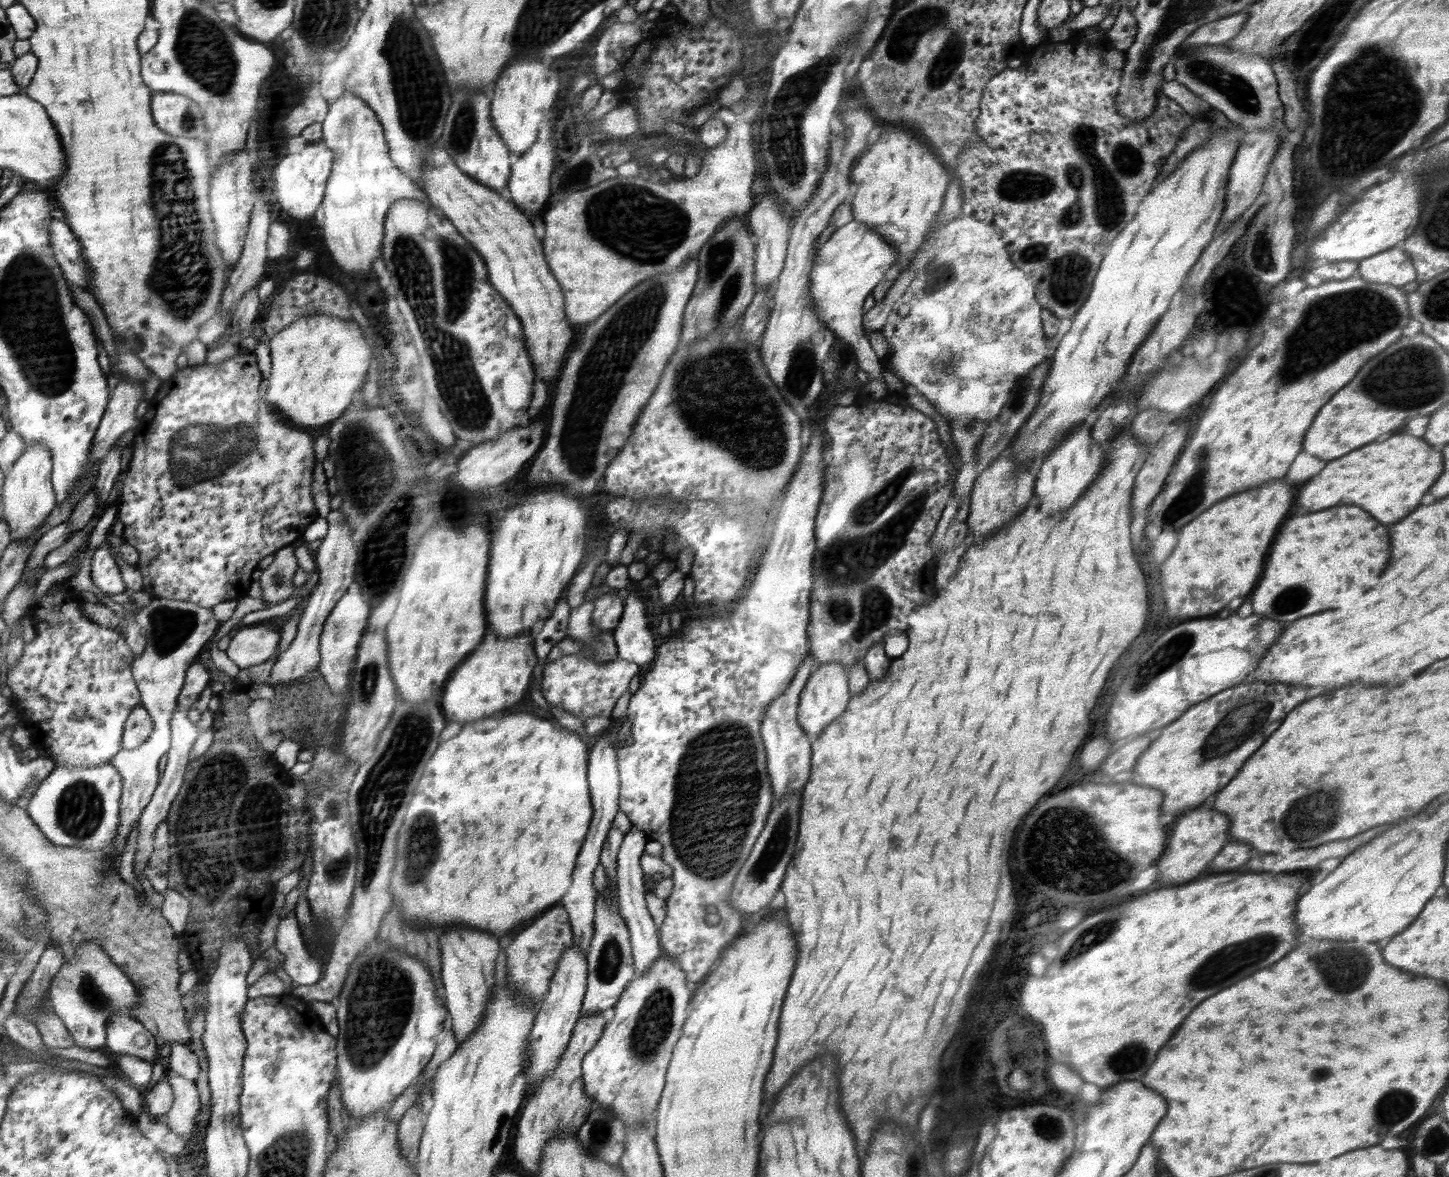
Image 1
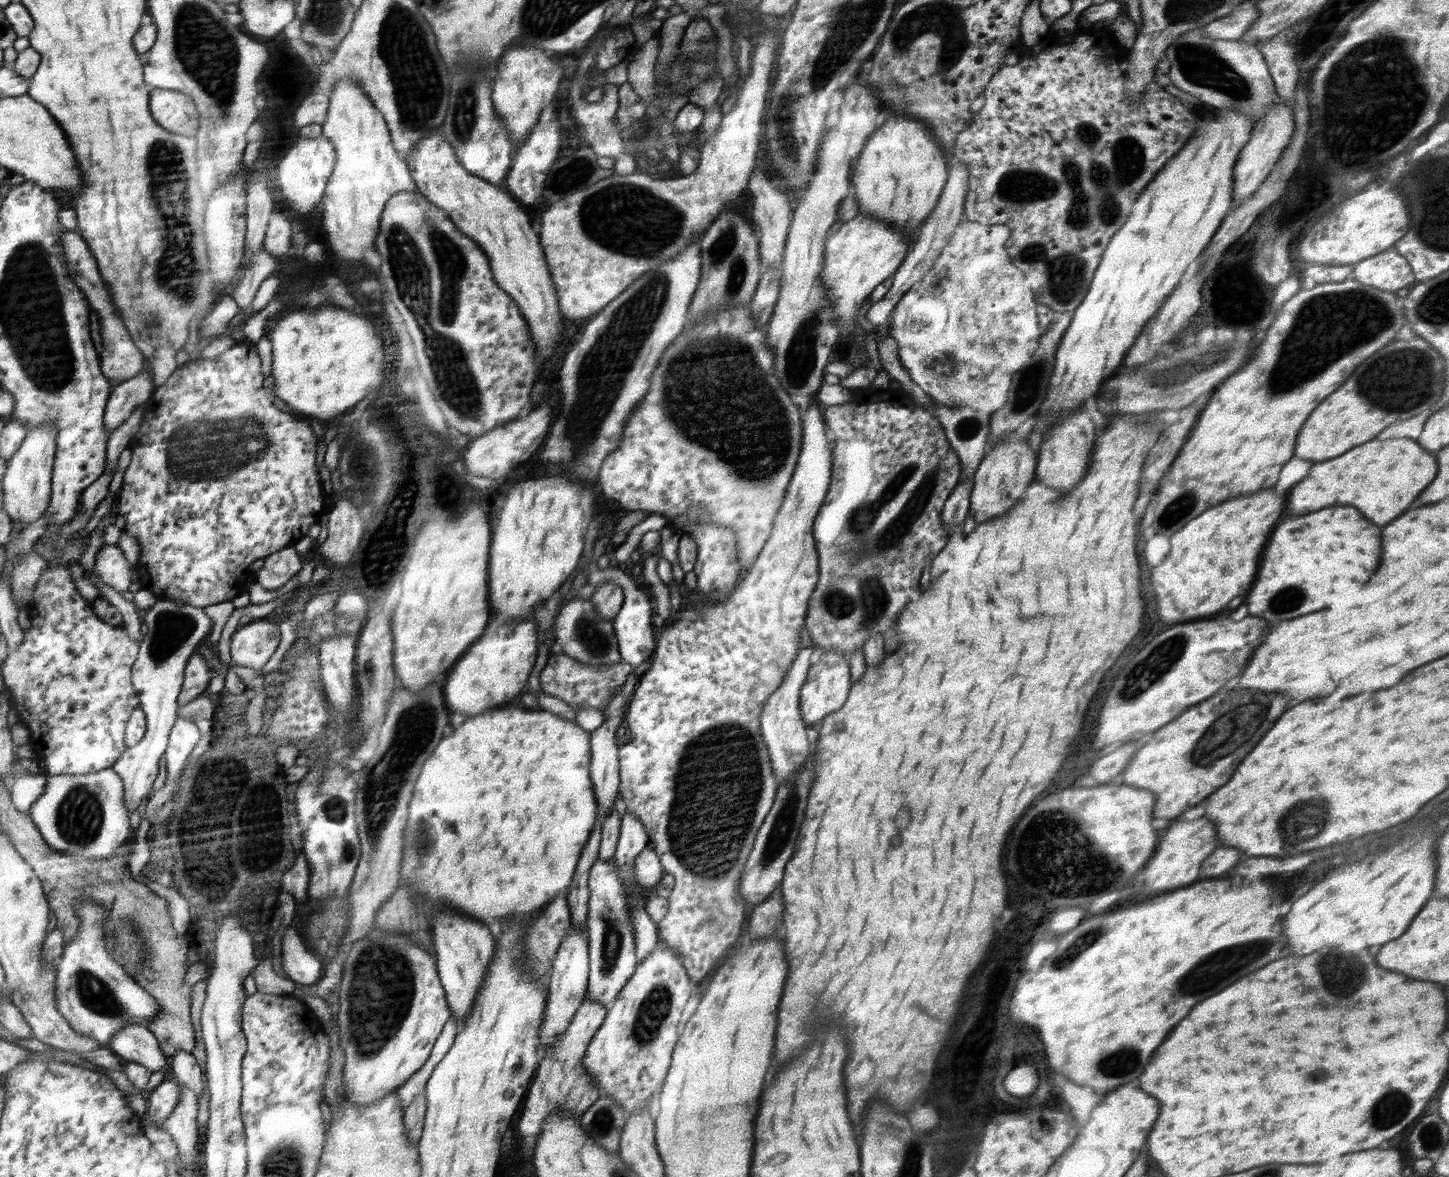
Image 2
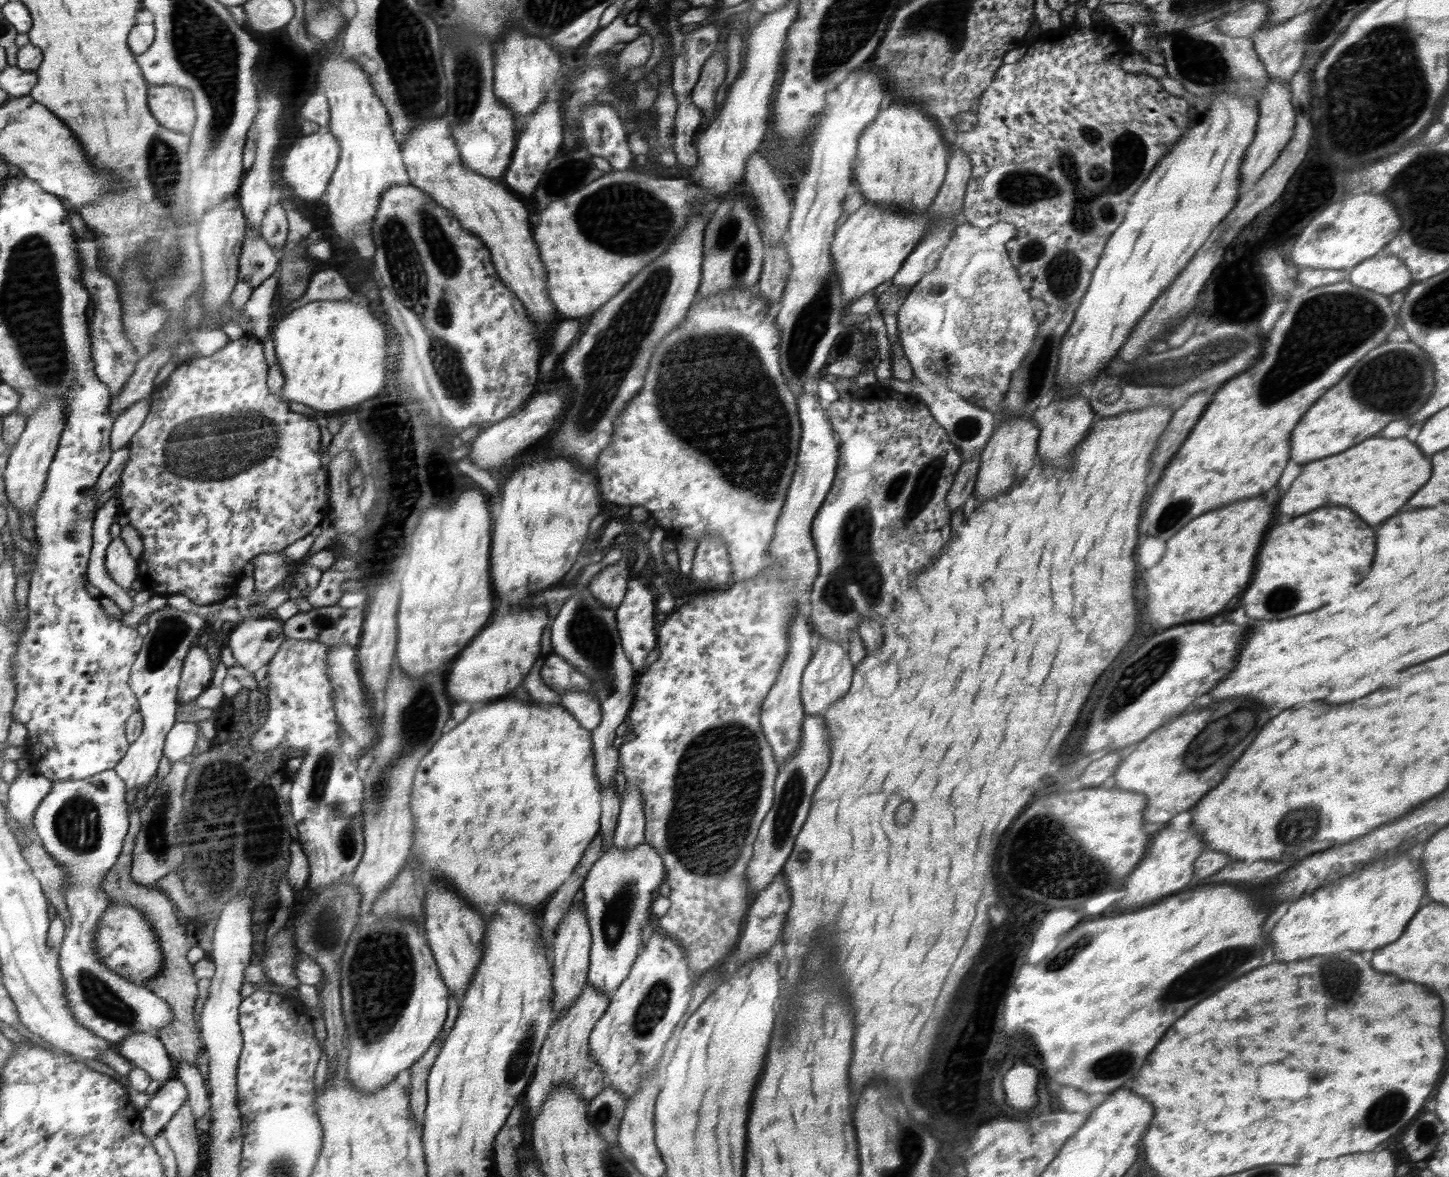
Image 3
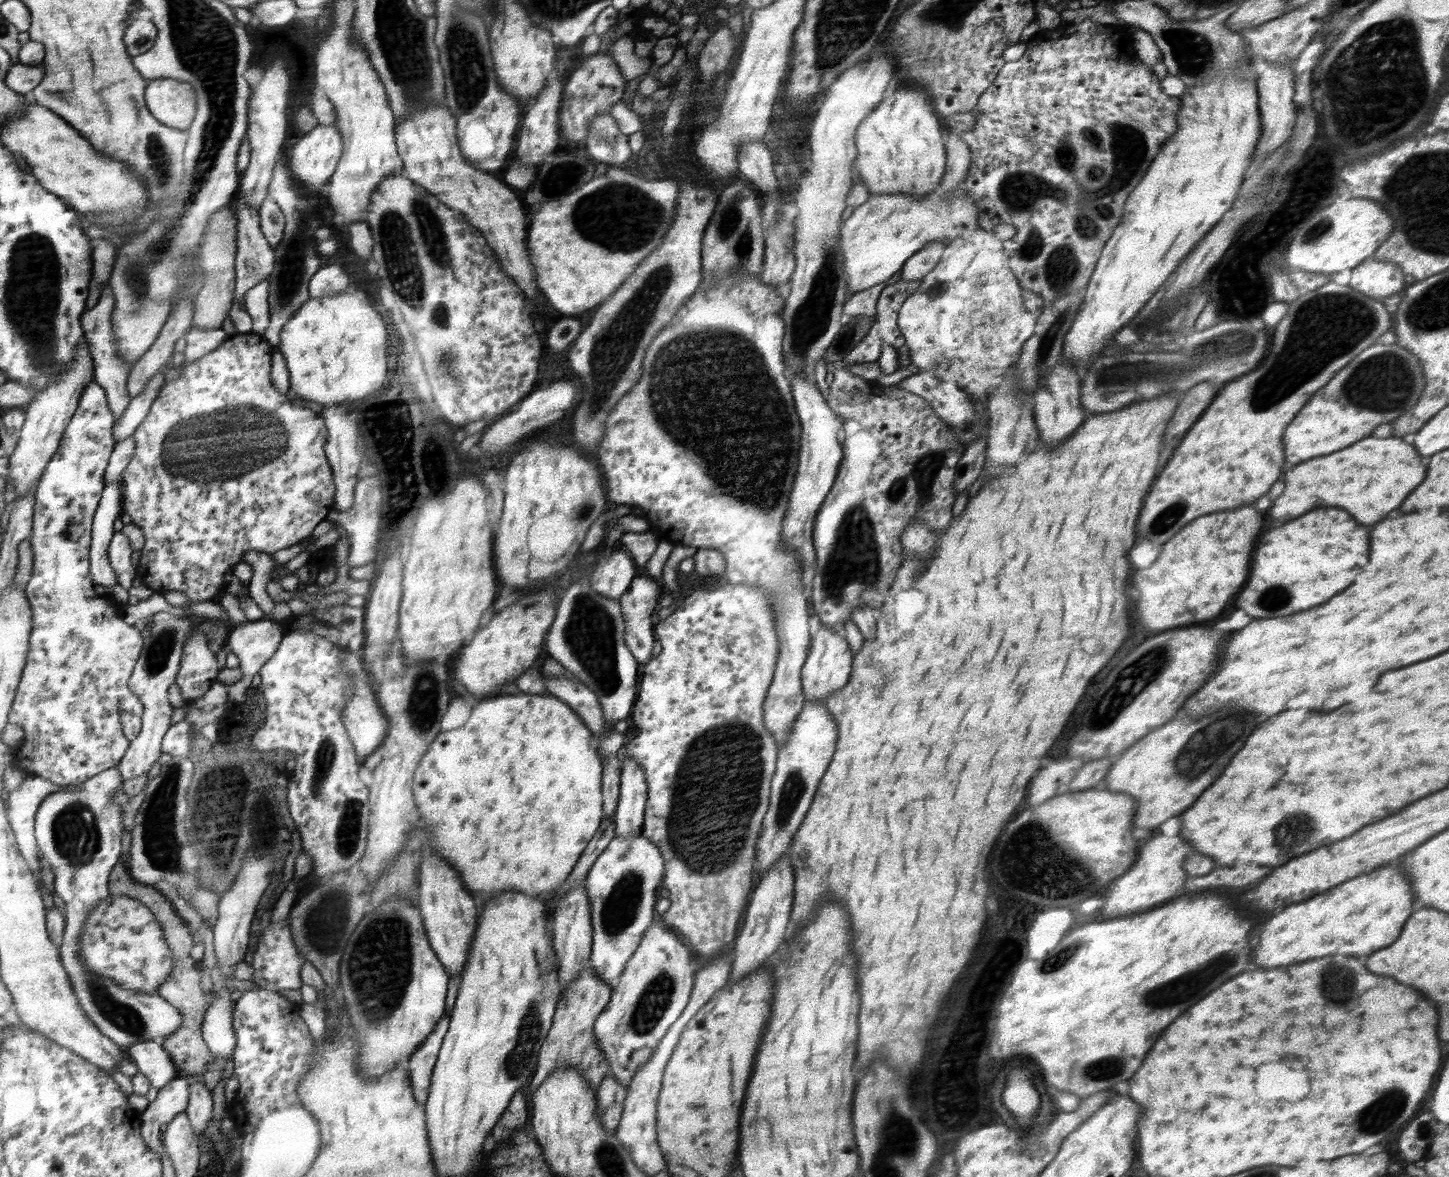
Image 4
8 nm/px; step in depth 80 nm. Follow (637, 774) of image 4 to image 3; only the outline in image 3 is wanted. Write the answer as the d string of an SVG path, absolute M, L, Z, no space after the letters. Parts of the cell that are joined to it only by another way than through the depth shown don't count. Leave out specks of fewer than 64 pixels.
M625 788L619 819L613 836L613 846L619 850L634 850L645 842L644 799L641 788Z

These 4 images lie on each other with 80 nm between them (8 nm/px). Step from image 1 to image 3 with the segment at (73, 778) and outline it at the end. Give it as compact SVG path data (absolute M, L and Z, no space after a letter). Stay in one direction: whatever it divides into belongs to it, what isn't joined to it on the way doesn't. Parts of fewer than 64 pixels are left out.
M112 769L80 780L54 781L50 792L42 799L33 816L35 833L42 839L47 853L69 872L64 890L67 909L71 913L71 925L60 945L60 963L71 1010L79 1024L114 1045L140 1032L158 1038L158 1034L175 1021L174 1011L167 1000L158 998L146 987L136 986L122 975L108 970L106 964L100 962L95 949L95 934L99 930L100 919L110 904L109 895L102 889L102 882L116 862L124 844L124 836L128 832L127 803L127 785Z

